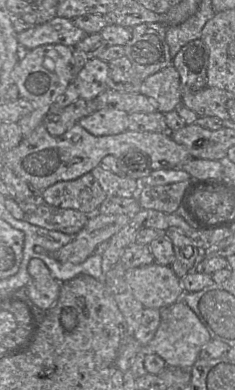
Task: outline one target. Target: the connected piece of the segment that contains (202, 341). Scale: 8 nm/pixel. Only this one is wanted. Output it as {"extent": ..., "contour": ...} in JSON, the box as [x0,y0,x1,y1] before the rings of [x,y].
{"extent":[146,300,212,369],"contour":[[[183,300],[159,310],[160,324],[146,351],[159,355],[169,368],[191,369],[199,359],[202,348],[212,339],[208,330]]]}

